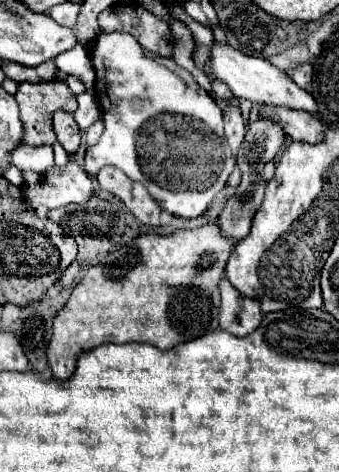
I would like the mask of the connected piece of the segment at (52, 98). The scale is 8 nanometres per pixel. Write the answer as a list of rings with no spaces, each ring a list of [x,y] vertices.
[[[50,81],[50,83],[20,83],[16,101],[20,105],[20,119],[24,125],[24,143],[28,145],[52,145],[56,141],[56,135],[52,131],[52,115],[58,109],[64,109],[68,113],[76,111],[76,95],[68,89],[64,81]]]

